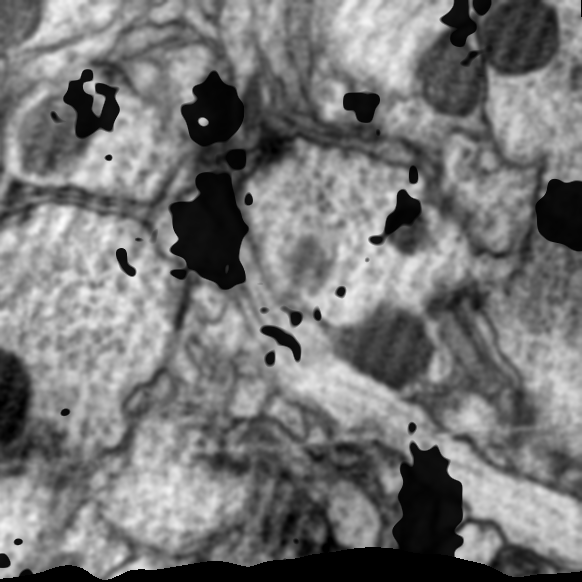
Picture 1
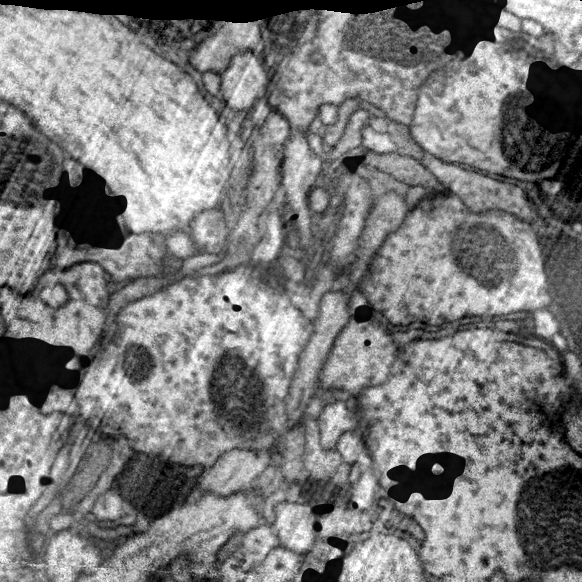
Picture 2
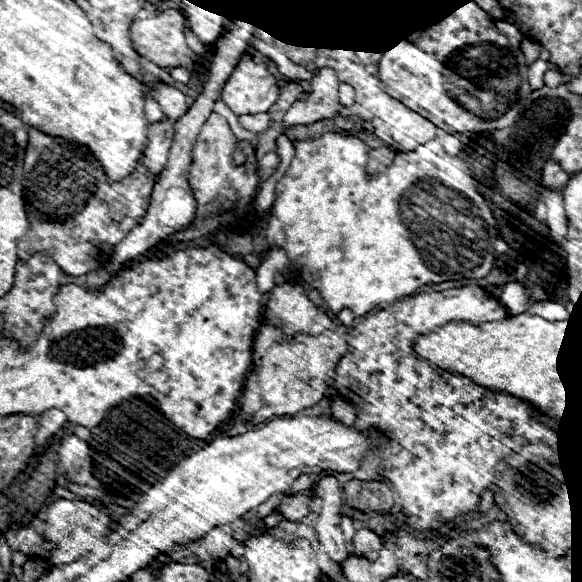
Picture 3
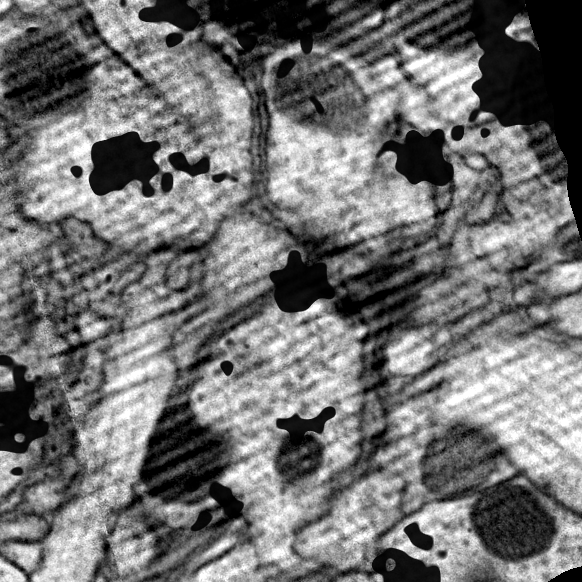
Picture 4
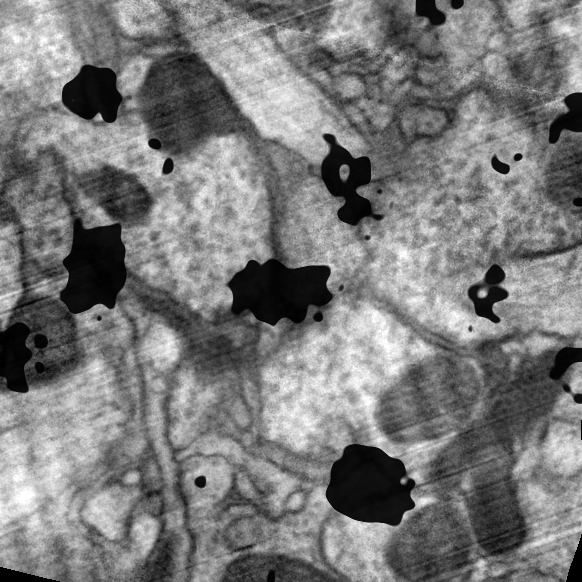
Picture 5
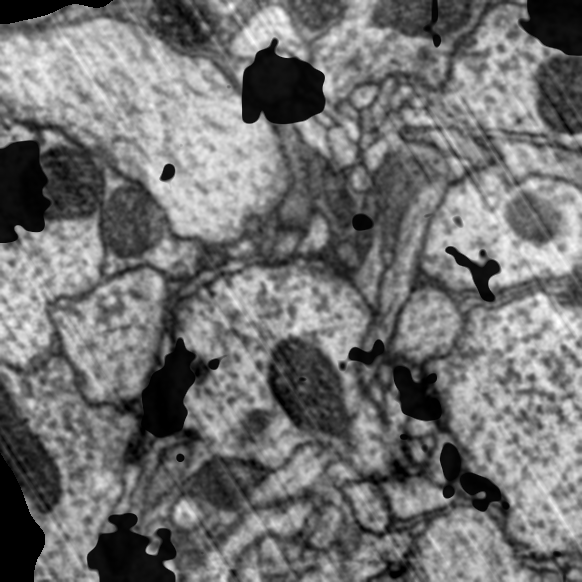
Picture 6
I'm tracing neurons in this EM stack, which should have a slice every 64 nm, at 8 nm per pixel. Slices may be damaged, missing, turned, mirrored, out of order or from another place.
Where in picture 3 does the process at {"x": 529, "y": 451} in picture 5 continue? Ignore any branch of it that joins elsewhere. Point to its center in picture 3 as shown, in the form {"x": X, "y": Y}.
{"x": 553, "y": 178}

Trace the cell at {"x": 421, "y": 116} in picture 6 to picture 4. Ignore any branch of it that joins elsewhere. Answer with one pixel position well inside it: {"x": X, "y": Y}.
{"x": 465, "y": 179}

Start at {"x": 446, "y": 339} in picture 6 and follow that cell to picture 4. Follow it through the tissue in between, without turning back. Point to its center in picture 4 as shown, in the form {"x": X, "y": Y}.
{"x": 245, "y": 255}

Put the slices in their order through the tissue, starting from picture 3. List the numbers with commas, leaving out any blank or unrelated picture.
3, 5, 4, 1, 2, 6

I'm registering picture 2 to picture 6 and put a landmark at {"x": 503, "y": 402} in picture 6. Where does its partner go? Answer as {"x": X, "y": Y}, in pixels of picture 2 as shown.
{"x": 434, "y": 434}

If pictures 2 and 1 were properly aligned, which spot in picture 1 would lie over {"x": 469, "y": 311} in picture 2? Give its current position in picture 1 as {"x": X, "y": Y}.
{"x": 73, "y": 184}

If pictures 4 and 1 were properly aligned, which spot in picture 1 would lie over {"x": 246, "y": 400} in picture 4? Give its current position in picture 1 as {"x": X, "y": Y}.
{"x": 344, "y": 270}

